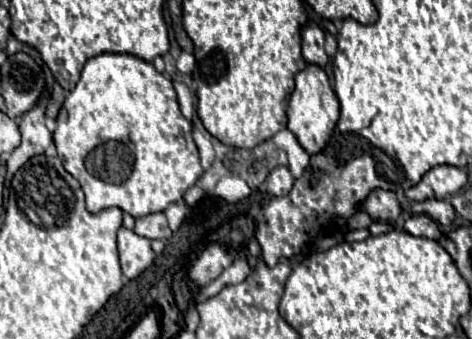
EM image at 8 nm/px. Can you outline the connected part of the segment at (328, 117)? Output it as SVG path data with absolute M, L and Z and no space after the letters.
M306 63L306 67L296 73L296 89L288 103L288 129L298 137L300 145L308 153L318 153L322 145L326 145L326 141L330 139L330 133L338 121L338 113L340 105L330 87L326 71L318 65Z

